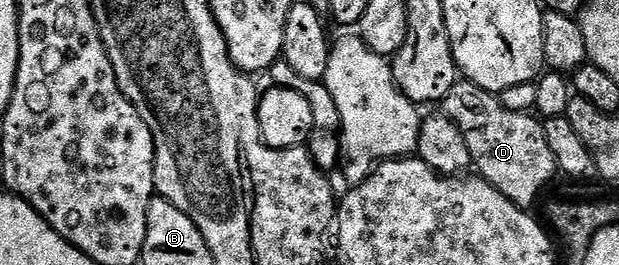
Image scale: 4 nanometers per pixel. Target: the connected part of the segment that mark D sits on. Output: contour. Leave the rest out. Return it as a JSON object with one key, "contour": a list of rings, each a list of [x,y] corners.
{"contour":[[[466,79],[460,80],[455,89],[449,91],[447,98],[441,102],[441,109],[448,119],[457,123],[461,135],[465,135],[478,176],[501,191],[501,195],[514,205],[530,210],[539,192],[557,177],[557,166],[545,139],[543,121],[531,113],[509,111],[496,94]]]}

